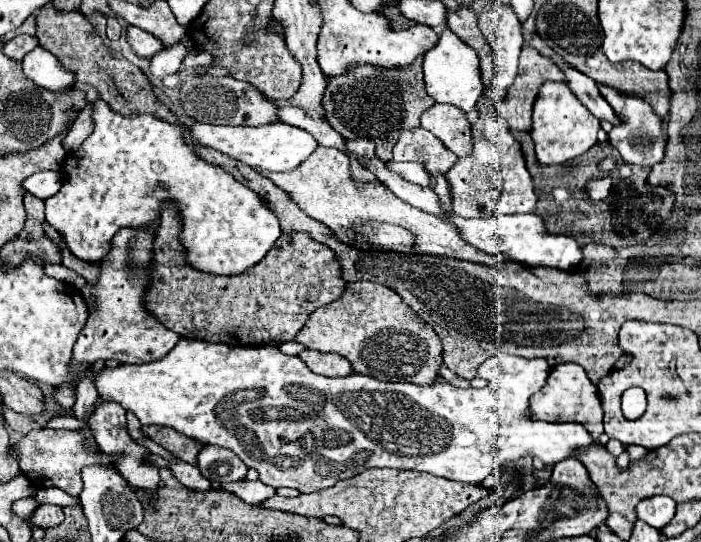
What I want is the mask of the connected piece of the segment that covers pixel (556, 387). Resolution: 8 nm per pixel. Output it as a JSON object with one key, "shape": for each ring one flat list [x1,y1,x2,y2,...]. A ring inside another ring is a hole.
{"shape":[[558,364,552,368,546,386,530,398,530,408,536,420,546,422,580,422,586,426,586,430,598,440,598,436,604,432,602,428,602,400,598,398,596,384,590,382,584,368,578,364]]}

